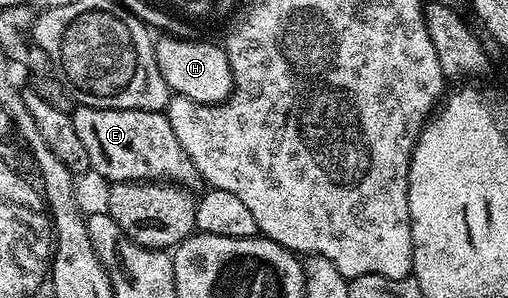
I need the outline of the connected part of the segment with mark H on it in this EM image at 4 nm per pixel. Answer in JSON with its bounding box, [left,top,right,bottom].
[154,36,232,104]

